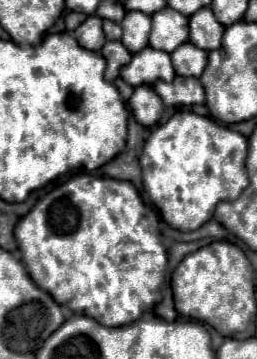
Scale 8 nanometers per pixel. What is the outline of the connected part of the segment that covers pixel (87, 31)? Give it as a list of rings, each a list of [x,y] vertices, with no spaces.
[[[87,16],[87,20],[73,32],[73,36],[77,38],[77,42],[93,52],[99,52],[105,44],[105,34],[103,34],[103,20],[99,16]]]

